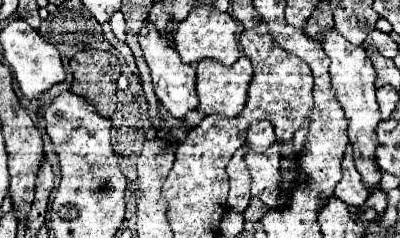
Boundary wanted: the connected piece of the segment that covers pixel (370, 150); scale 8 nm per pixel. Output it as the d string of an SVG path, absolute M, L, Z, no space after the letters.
M325 30L323 50L331 60L333 88L349 120L349 142L353 146L355 168L363 178L363 186L369 190L369 194L373 194L375 190L379 190L379 182L381 182L381 170L377 166L377 156L375 156L375 148L377 148L375 128L383 120L379 112L379 104L375 100L375 70L371 66L371 60L365 54L365 48L353 46L337 30Z

